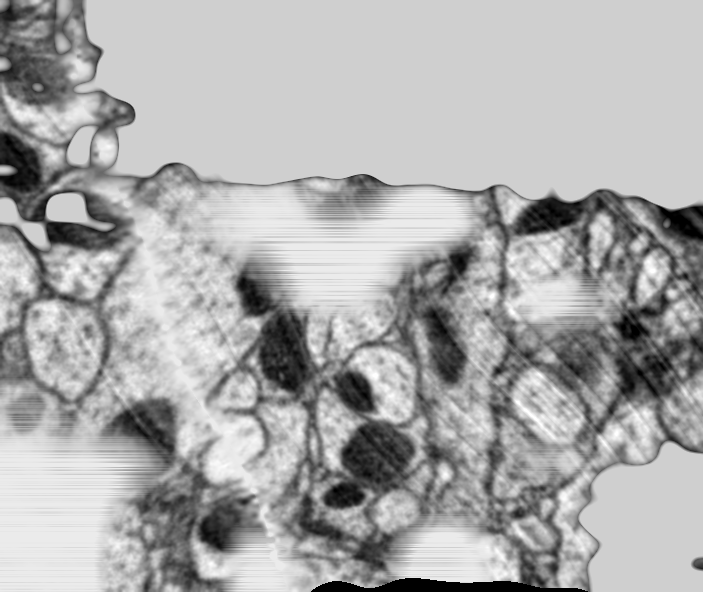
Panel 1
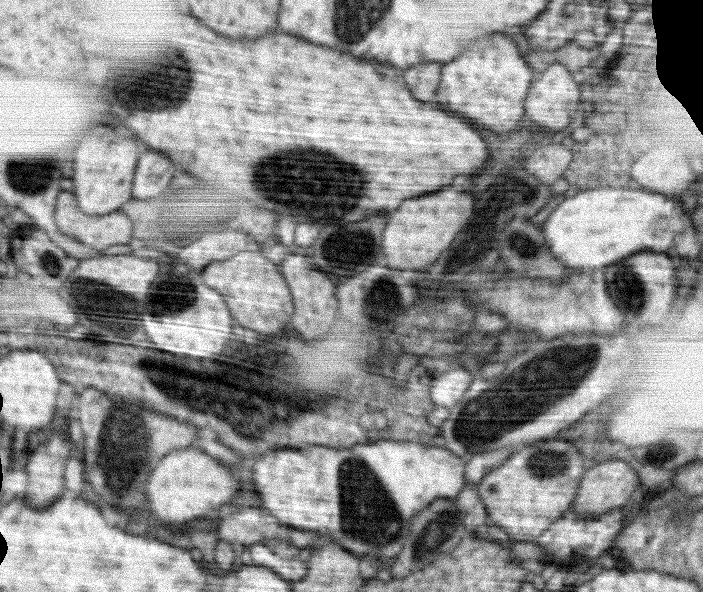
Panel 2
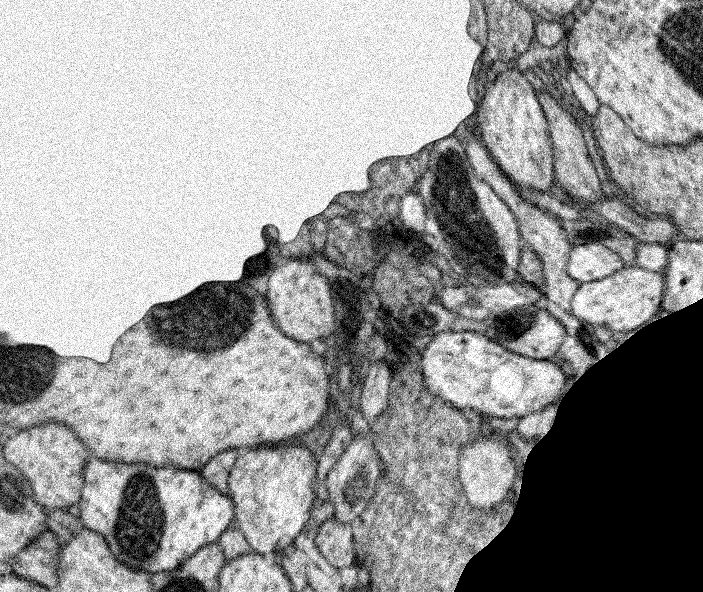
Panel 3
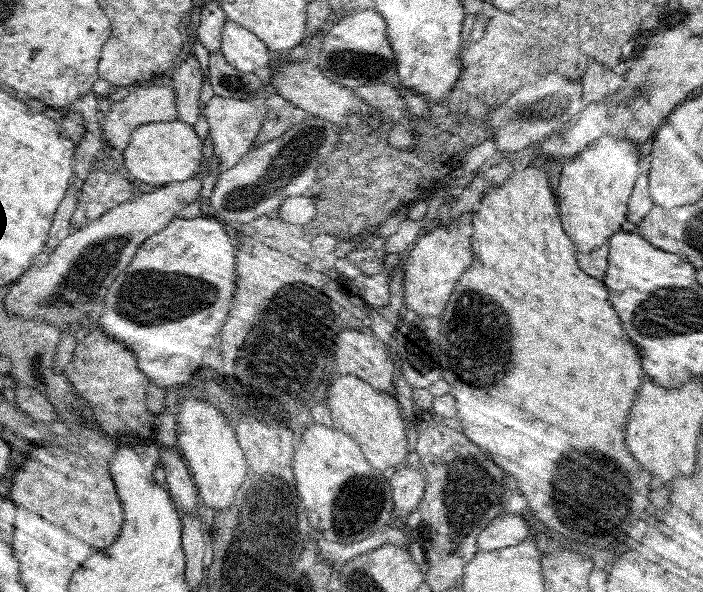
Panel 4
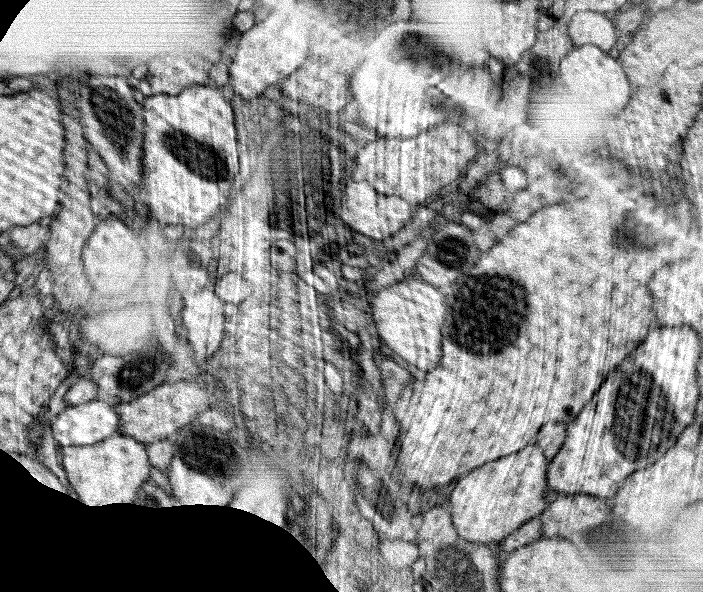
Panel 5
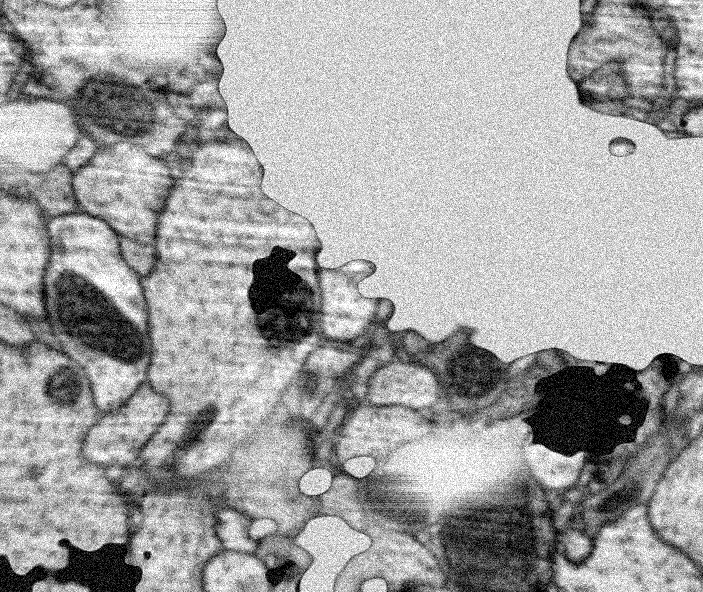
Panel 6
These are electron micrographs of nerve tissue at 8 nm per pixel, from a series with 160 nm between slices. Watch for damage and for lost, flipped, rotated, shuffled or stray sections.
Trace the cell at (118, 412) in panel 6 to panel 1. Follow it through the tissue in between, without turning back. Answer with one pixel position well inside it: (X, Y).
(66, 343)

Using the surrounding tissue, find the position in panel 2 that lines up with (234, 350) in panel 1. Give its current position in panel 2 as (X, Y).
(202, 158)

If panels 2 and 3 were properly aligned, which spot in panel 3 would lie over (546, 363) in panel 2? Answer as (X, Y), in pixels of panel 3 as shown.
(466, 267)

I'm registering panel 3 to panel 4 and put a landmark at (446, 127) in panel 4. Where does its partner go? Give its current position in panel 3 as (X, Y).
(421, 350)

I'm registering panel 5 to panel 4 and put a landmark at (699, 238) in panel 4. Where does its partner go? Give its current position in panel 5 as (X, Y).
(613, 528)

